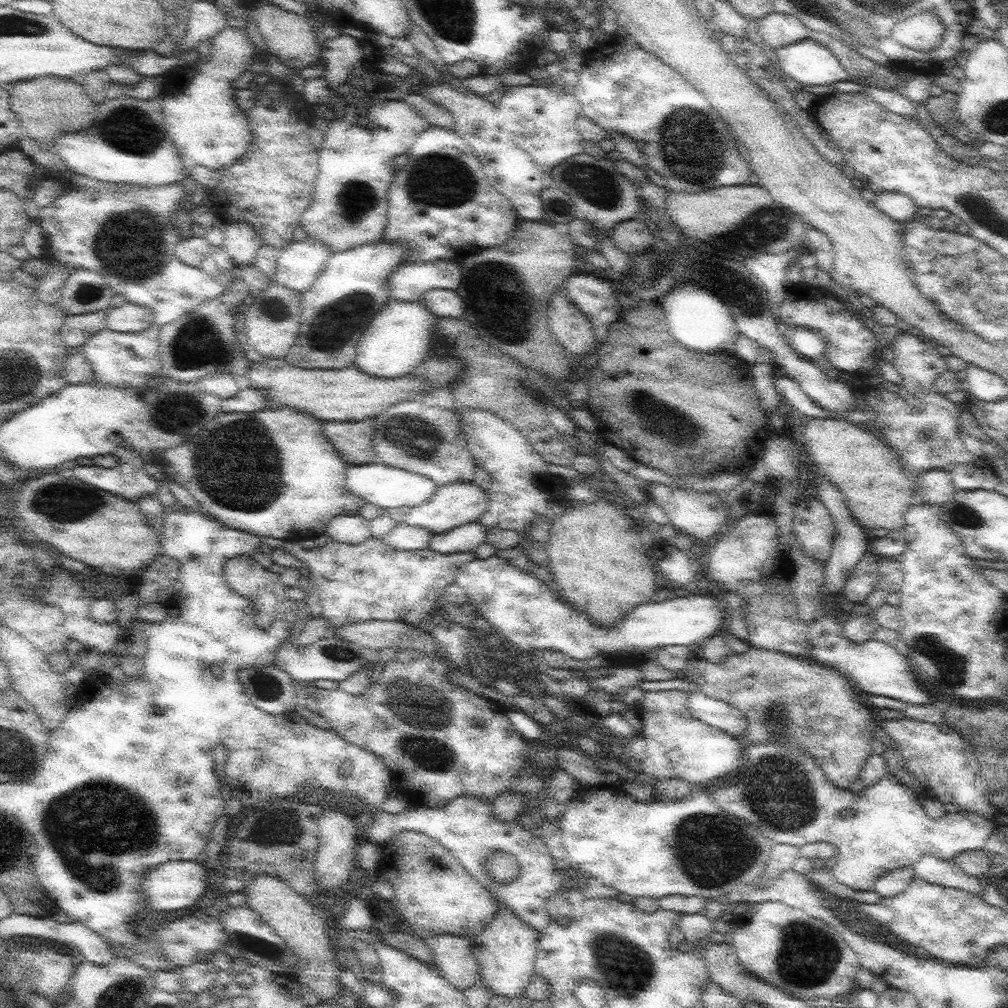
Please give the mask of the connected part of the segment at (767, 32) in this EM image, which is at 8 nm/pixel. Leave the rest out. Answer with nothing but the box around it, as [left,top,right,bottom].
[759,12,807,50]

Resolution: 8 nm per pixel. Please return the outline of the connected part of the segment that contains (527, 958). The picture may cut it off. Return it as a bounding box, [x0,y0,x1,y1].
[471,902,537,998]

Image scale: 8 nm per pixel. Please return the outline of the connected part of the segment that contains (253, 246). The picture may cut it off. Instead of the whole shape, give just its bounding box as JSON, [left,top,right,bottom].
[221,222,263,268]

